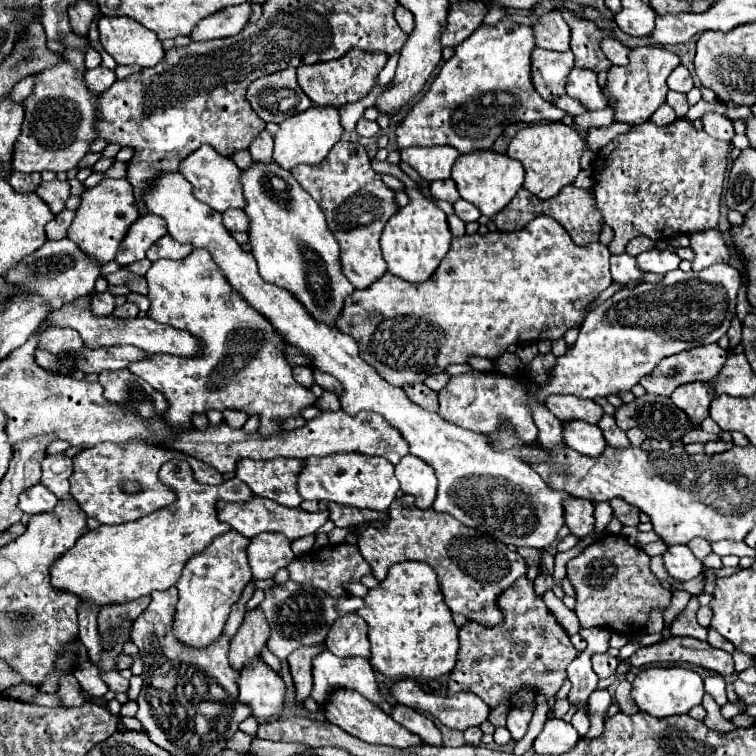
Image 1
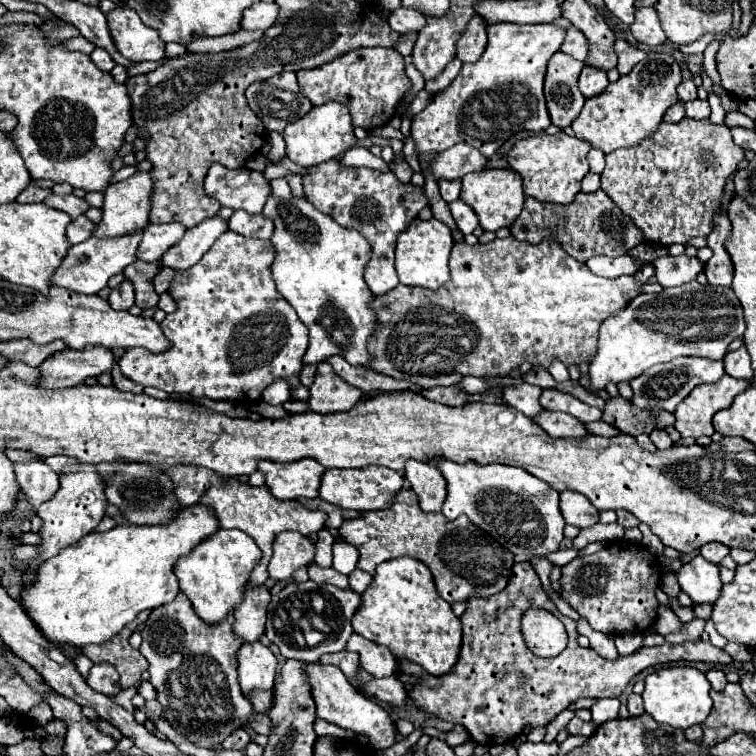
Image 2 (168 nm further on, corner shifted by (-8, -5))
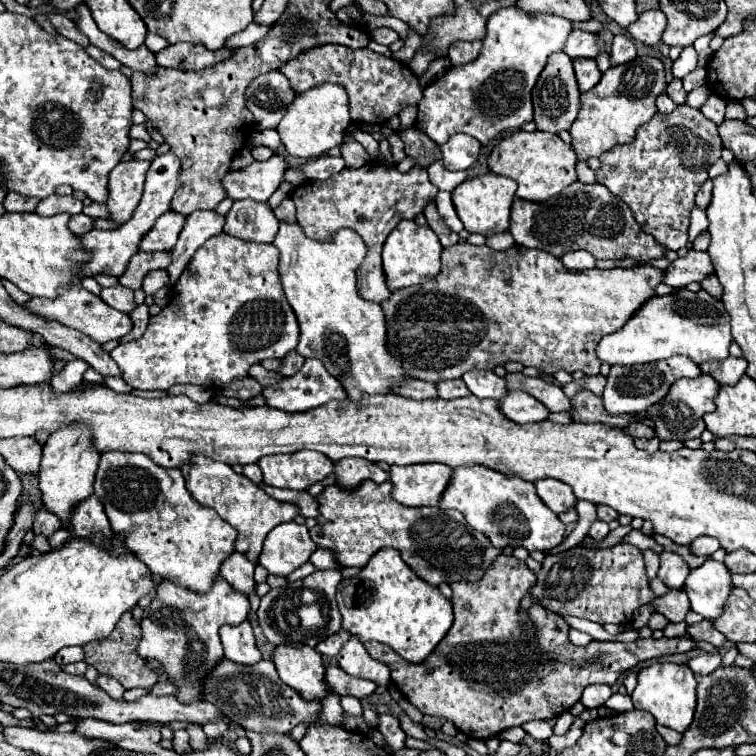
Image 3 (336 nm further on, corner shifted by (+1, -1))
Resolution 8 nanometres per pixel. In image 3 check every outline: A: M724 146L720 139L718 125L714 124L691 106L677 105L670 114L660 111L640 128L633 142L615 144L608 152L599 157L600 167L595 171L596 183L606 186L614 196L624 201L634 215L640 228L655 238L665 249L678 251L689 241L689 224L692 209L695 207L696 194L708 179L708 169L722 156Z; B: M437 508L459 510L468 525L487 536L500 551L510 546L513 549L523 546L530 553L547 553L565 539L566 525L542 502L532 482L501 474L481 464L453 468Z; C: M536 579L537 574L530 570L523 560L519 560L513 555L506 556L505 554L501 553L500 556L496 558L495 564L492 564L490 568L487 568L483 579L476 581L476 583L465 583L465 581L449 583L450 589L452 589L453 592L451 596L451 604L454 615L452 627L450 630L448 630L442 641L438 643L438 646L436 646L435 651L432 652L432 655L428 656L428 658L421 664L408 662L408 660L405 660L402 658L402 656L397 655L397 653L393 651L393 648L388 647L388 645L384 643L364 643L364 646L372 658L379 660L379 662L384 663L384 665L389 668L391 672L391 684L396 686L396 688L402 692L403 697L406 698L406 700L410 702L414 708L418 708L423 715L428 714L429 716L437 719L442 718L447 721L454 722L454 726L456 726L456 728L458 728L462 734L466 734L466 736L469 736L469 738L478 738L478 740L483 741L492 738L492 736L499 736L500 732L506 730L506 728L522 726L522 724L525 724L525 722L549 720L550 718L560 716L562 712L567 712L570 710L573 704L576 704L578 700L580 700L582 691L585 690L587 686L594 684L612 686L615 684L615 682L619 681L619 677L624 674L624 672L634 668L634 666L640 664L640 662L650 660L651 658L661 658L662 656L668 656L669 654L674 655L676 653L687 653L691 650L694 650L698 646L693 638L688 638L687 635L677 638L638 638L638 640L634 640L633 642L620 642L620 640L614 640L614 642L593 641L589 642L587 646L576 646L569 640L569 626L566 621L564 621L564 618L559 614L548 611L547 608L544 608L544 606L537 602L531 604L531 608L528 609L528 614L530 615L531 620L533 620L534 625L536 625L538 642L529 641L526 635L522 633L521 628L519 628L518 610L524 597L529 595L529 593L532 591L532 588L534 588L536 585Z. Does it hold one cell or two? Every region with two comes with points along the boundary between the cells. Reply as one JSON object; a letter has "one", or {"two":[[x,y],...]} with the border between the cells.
{"A":"one","B":"one","C":"one"}

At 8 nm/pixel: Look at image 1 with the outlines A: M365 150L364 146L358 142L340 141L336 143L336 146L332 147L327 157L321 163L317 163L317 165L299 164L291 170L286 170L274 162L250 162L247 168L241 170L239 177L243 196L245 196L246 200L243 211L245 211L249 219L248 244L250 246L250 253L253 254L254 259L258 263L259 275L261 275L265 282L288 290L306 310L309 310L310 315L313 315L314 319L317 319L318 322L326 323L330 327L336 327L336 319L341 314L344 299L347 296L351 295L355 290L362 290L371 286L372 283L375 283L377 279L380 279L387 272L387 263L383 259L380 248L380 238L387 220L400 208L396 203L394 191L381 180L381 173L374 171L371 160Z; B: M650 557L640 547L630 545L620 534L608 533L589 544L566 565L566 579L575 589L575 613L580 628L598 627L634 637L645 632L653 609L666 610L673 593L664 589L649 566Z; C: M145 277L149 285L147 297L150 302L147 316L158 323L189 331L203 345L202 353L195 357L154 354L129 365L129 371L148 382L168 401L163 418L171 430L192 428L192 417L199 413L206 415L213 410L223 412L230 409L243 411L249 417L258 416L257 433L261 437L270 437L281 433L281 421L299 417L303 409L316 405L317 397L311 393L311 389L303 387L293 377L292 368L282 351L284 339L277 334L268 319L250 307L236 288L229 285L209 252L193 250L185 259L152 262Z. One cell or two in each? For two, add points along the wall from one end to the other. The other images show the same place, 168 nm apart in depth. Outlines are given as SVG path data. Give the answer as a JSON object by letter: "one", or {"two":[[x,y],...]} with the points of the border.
{"A":{"two":[[290,170],[324,214],[326,226],[339,248],[342,274],[356,289]]},"B":"one","C":"one"}

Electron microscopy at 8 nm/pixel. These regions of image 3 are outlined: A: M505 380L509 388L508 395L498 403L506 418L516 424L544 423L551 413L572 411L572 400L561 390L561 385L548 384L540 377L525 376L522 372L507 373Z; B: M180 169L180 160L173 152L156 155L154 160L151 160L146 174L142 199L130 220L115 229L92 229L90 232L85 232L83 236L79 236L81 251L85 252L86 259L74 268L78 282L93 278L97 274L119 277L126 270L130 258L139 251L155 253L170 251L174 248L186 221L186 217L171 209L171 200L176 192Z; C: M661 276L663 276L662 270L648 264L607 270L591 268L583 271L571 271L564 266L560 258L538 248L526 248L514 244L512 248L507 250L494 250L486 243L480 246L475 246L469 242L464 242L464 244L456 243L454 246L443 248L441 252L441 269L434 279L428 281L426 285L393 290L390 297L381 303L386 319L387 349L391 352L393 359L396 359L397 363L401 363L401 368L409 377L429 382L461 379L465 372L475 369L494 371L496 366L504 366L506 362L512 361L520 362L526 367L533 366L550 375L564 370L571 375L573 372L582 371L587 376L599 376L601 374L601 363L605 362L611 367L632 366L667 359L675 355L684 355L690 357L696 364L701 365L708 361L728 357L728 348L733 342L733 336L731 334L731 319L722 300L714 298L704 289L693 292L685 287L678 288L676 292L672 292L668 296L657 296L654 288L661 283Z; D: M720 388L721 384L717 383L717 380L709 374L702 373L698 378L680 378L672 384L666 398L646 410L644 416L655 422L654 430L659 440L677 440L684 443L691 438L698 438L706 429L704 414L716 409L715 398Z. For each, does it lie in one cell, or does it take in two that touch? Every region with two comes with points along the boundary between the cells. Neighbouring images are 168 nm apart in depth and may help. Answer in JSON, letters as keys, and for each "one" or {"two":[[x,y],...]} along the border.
{"A":{"two":[[509,390],[525,391],[535,397],[550,413]]},"B":{"two":[[171,209],[162,213],[139,239],[137,246],[139,250]]},"C":{"two":[[654,295],[646,299],[618,329],[604,335],[597,342],[595,354],[600,363]]},"D":"one"}

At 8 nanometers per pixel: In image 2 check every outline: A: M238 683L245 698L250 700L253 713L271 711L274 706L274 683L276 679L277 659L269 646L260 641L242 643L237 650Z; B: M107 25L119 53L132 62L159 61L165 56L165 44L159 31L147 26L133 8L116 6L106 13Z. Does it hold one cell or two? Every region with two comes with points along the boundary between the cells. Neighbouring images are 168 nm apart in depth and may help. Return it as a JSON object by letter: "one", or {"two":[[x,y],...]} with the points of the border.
{"A":{"two":[[273,689],[254,689],[245,695]]},"B":"one"}

